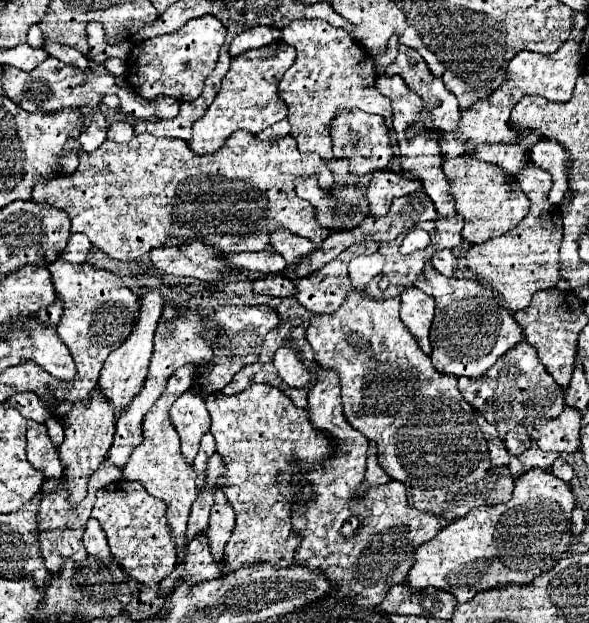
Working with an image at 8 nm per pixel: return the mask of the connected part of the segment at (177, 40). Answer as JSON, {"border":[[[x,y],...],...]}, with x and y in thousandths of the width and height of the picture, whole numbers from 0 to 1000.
{"border":[[[343,24],[336,30],[319,34],[295,53],[241,66],[224,79],[221,95],[214,98],[214,130],[244,159],[285,152],[302,162],[329,162],[343,149],[350,124],[367,108],[370,82],[380,69],[380,59],[384,43],[363,24]]]}

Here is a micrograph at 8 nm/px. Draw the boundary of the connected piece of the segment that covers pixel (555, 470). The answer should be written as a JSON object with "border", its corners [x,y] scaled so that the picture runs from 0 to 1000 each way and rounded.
{"border":[[[944,737],[944,740],[937,743],[934,756],[937,756],[937,762],[951,766],[951,769],[961,772],[961,775],[971,769],[971,750],[968,750],[961,740],[954,740],[954,737]]]}

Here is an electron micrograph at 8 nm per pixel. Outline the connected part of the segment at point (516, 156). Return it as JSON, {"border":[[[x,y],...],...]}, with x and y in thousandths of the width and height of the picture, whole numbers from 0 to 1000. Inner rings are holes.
{"border":[[[835,230],[835,233],[812,233],[812,239],[801,239],[801,252],[846,265],[856,278],[876,281],[890,262],[896,258],[896,242],[876,230]]]}

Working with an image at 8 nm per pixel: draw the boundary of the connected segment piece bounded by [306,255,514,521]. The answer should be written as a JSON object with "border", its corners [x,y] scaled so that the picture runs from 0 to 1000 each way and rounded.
{"border":[[[608,409],[594,419],[591,438],[601,467],[587,477],[581,493],[560,506],[530,509],[526,525],[520,528],[520,547],[530,554],[540,586],[547,592],[564,592],[577,605],[587,676],[621,705],[638,708],[645,750],[662,769],[683,772],[693,782],[689,788],[699,814],[733,820],[757,836],[767,836],[788,830],[801,814],[859,807],[873,785],[873,766],[862,750],[835,750],[825,705],[805,676],[805,657],[788,644],[774,621],[778,608],[771,602],[744,599],[733,589],[730,573],[713,563],[713,554],[676,509],[679,477],[638,483],[611,474],[621,453],[652,438],[652,432],[615,432],[615,413],[618,409]]]}

